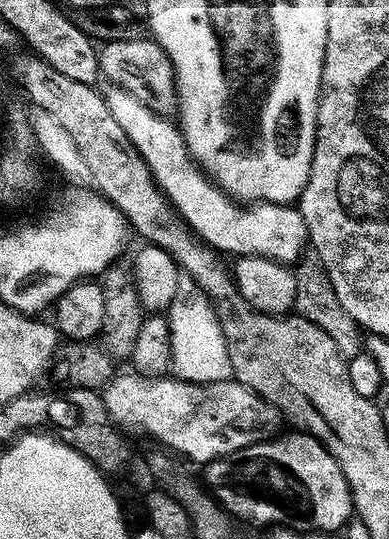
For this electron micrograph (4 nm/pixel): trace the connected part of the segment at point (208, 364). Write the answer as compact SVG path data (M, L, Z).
M189 277L179 281L175 296L168 308L171 333L171 364L177 378L187 383L225 383L231 378L230 357L226 348L226 337L206 292L198 288Z

